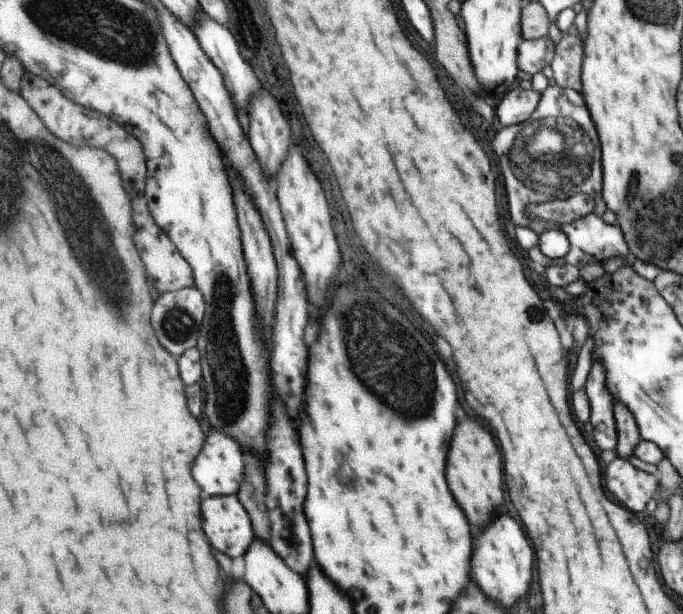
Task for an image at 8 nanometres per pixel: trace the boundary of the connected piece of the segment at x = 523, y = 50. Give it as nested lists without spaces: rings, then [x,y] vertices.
[[[549,38],[539,40],[523,40],[519,44],[519,70],[525,74],[541,72],[545,66],[549,66],[555,58],[555,46]]]

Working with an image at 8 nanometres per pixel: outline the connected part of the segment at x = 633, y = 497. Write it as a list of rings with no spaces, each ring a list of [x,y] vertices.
[[[615,458],[607,464],[607,492],[627,510],[639,512],[657,490],[657,480],[649,472],[635,470],[629,460]]]

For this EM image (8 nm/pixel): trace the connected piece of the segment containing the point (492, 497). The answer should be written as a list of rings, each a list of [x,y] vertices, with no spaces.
[[[469,416],[459,422],[459,430],[455,430],[455,438],[451,438],[451,466],[447,466],[447,486],[451,486],[451,494],[459,498],[459,506],[467,510],[471,526],[477,528],[489,522],[491,512],[503,502],[499,450],[489,430]]]

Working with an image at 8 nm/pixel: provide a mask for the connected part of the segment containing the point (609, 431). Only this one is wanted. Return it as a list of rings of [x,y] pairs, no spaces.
[[[599,358],[591,360],[591,370],[585,382],[585,394],[589,398],[589,422],[593,426],[593,440],[601,450],[613,450],[617,446],[617,424],[613,412],[613,398],[607,392],[607,372]]]

